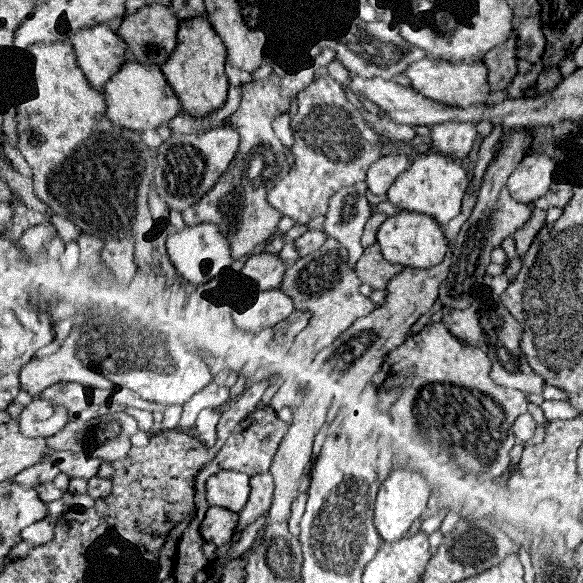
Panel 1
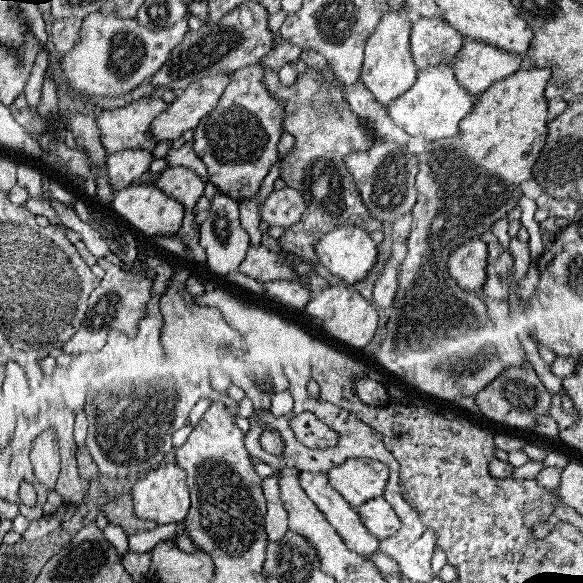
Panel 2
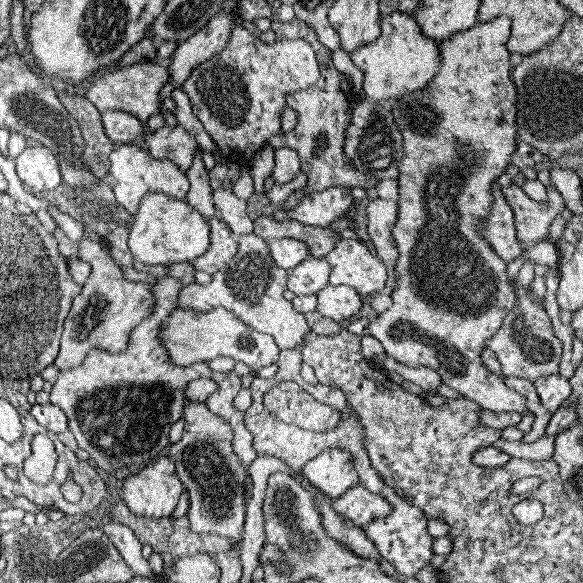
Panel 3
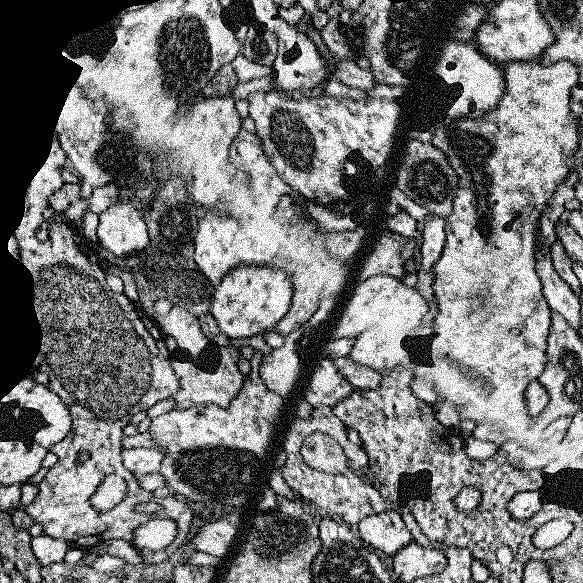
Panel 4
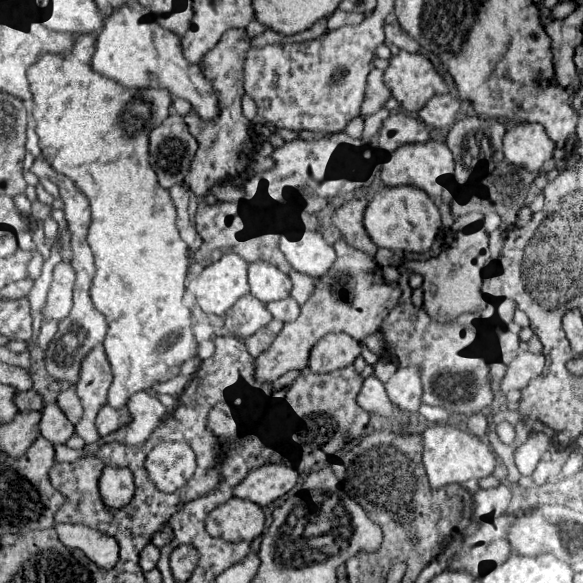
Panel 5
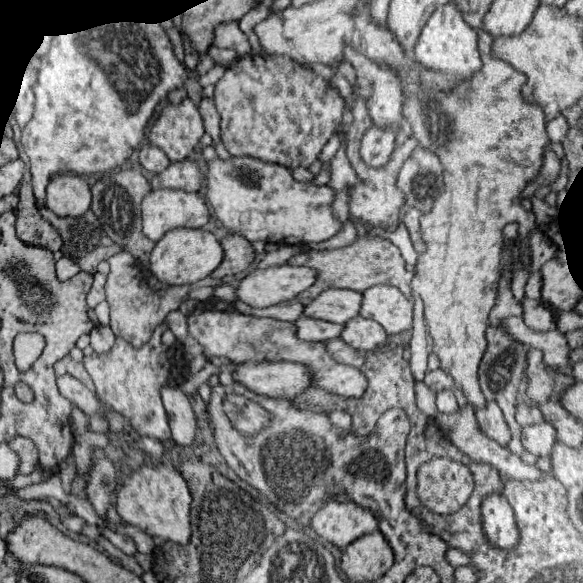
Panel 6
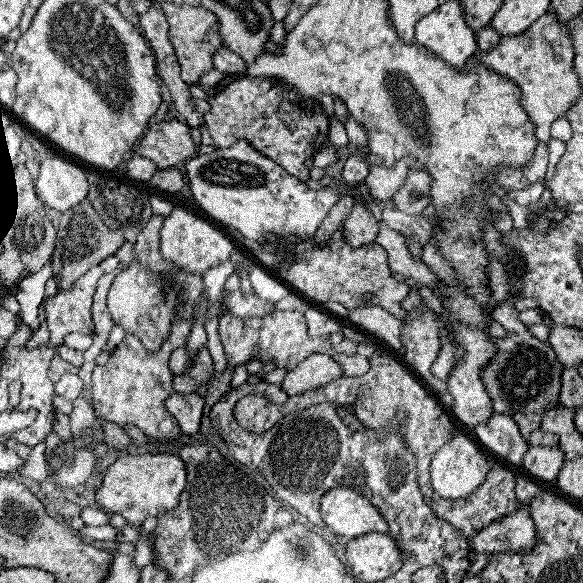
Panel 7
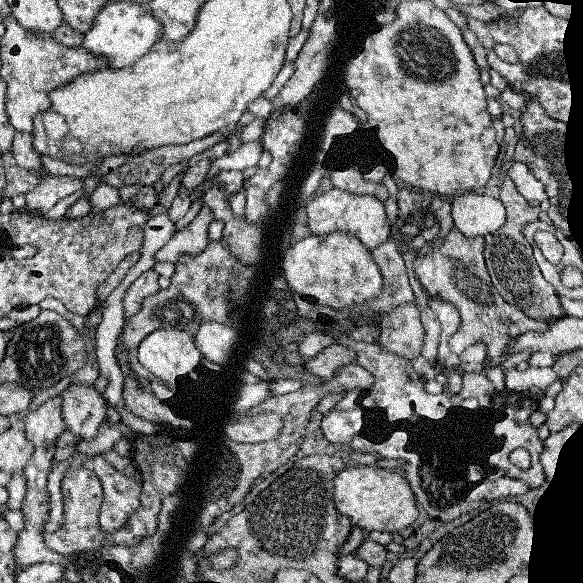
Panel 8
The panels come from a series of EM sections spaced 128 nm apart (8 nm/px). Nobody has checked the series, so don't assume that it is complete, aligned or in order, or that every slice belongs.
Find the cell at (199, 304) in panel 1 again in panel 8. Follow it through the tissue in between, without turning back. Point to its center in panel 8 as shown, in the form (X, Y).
(165, 355)

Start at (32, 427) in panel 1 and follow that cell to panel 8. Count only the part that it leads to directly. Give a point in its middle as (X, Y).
(11, 451)

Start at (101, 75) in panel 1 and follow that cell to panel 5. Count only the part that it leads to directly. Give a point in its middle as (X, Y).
(67, 6)

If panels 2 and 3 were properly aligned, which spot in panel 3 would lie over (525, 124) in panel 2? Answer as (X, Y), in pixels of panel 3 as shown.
(495, 78)

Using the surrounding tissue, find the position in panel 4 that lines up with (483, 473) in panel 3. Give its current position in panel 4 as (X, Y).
(511, 519)

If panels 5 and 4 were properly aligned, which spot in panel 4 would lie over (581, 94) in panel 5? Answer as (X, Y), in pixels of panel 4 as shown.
(63, 179)

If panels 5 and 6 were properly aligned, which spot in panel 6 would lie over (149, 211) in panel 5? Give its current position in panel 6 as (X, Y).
(445, 235)

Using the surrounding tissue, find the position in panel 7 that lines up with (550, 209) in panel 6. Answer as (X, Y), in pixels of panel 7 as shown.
(538, 219)

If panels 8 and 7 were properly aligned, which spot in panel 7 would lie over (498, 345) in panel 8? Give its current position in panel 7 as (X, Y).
(46, 313)

